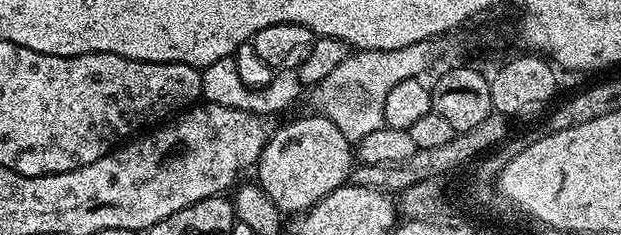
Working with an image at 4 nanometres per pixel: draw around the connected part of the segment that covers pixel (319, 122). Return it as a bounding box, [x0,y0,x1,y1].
[255,115,355,214]

